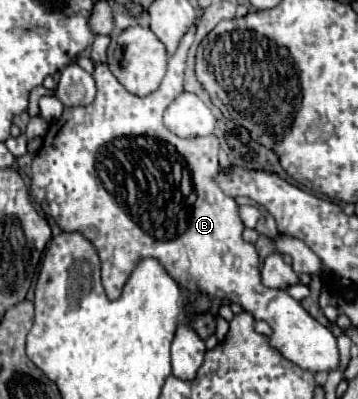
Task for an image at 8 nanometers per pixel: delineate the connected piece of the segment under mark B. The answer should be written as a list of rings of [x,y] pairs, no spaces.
[[[193,27],[181,41],[179,51],[169,59],[169,71],[161,89],[145,97],[129,93],[107,65],[95,65],[93,79],[97,83],[97,97],[85,107],[67,107],[61,119],[49,125],[43,147],[37,151],[31,165],[31,193],[45,215],[53,217],[63,231],[79,231],[95,245],[103,265],[103,287],[111,299],[121,295],[121,287],[141,257],[157,257],[179,287],[189,289],[191,293],[203,291],[209,297],[223,297],[231,303],[239,303],[257,321],[263,319],[271,325],[271,345],[279,349],[283,357],[311,373],[329,373],[337,369],[341,361],[337,337],[331,329],[315,321],[299,301],[287,295],[287,291],[269,289],[261,283],[259,255],[255,247],[241,237],[243,223],[237,213],[237,203],[233,197],[227,197],[215,181],[219,173],[219,139],[215,135],[179,139],[161,121],[165,107],[181,93],[185,55],[191,41]]]

